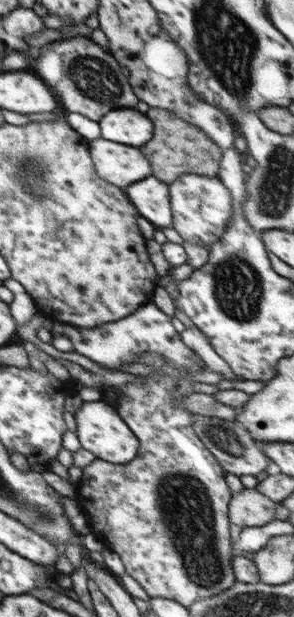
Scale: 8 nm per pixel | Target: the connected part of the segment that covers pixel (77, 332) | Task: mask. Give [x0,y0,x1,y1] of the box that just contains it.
[63,302,204,370]

